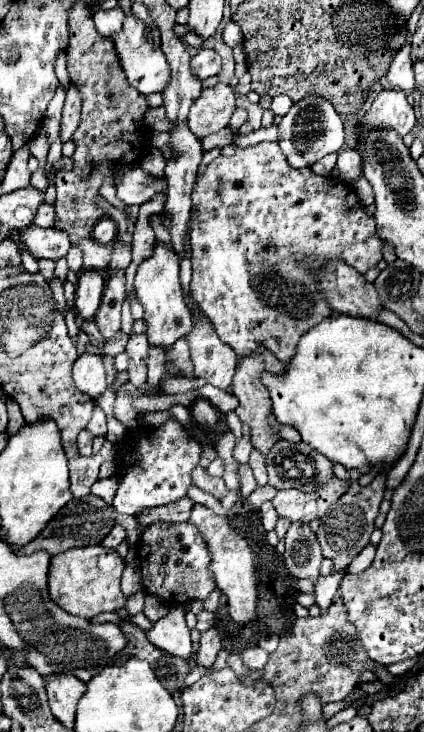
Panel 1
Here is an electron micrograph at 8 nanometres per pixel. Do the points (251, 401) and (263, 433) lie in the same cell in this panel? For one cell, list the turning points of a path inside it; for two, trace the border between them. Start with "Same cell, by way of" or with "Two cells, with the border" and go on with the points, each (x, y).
Same cell, by way of (259, 416)

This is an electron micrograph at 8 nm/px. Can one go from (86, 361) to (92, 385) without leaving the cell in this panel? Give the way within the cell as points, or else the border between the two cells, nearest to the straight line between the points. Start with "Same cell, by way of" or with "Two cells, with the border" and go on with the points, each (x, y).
Same cell, by way of (85, 373)

